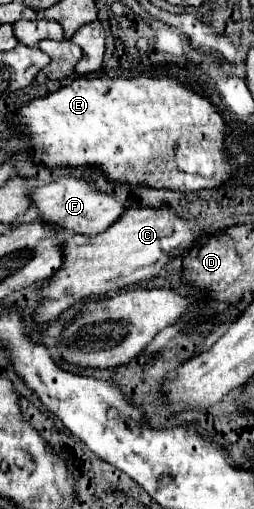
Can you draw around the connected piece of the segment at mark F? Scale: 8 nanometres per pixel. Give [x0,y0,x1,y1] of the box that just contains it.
[33,177,127,235]

